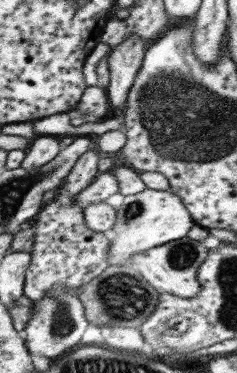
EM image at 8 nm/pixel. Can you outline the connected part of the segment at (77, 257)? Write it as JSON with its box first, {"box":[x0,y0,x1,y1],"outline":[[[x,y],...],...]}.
{"box":[23,141,109,301],"outline":[[[90,141],[90,147],[91,149],[87,149],[86,153],[83,153],[71,167],[51,201],[42,204],[35,215],[35,221],[32,222],[34,239],[30,249],[31,257],[23,275],[23,296],[32,301],[45,297],[52,289],[60,290],[60,287],[65,291],[72,291],[97,277],[109,265],[107,263],[108,240],[102,233],[86,227],[81,206],[75,204],[75,197],[98,174],[99,158],[93,151],[99,149],[92,141]]]}

